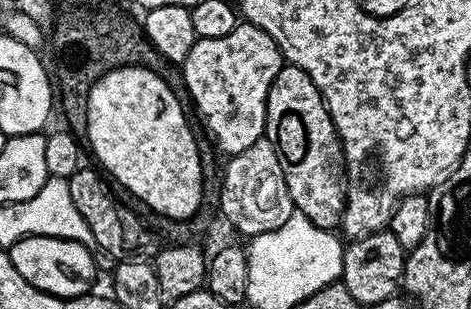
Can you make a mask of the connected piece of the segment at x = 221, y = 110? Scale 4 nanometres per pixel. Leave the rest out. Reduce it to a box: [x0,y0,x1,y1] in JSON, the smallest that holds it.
[181,21,284,156]

